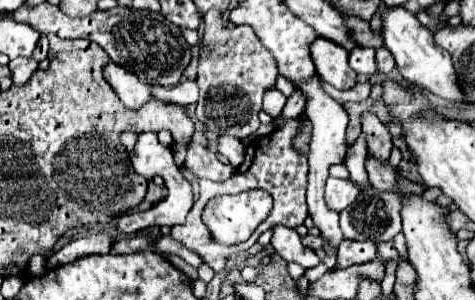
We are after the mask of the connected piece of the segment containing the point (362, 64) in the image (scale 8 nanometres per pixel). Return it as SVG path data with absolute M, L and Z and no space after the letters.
M355 48L349 52L349 66L355 70L357 76L369 78L377 72L375 64L375 50L373 48Z

